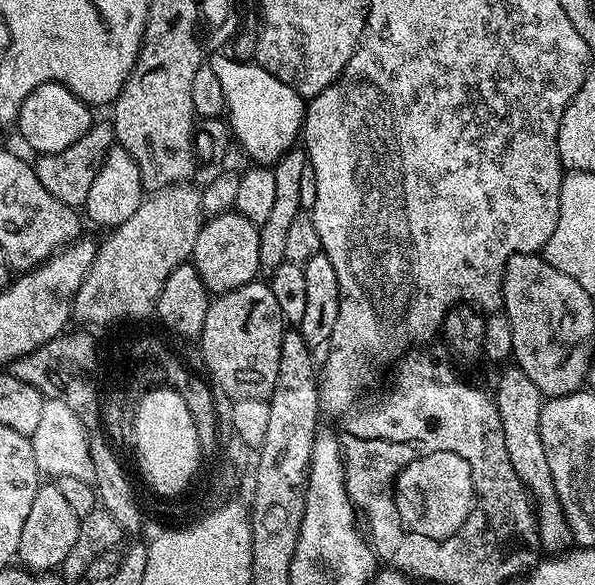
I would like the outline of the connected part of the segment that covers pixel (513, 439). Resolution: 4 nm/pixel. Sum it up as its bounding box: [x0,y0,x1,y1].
[494,366,573,554]

